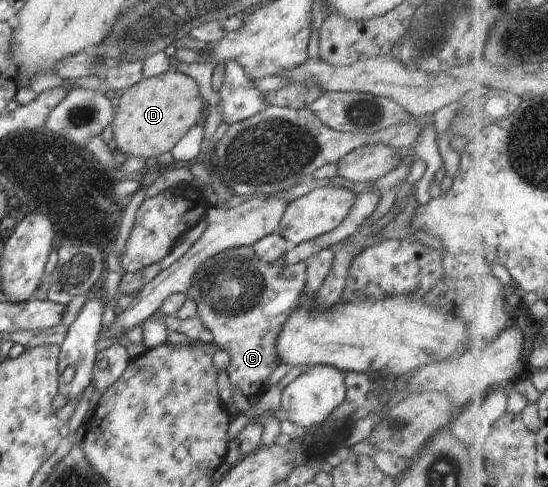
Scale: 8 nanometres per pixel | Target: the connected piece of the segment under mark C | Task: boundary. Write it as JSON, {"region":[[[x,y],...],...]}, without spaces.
{"region":[[[252,247],[220,252],[212,258],[206,258],[200,264],[196,274],[192,276],[190,288],[185,292],[187,298],[196,302],[198,317],[212,333],[214,343],[230,355],[230,364],[225,371],[228,374],[232,392],[233,390],[241,391],[248,401],[250,398],[260,399],[267,392],[268,376],[282,364],[276,352],[276,338],[282,332],[282,326],[294,314],[294,310],[305,300],[303,292],[307,280],[306,262],[300,261],[293,265],[280,263],[280,261],[267,263],[264,260],[258,260]]]}

